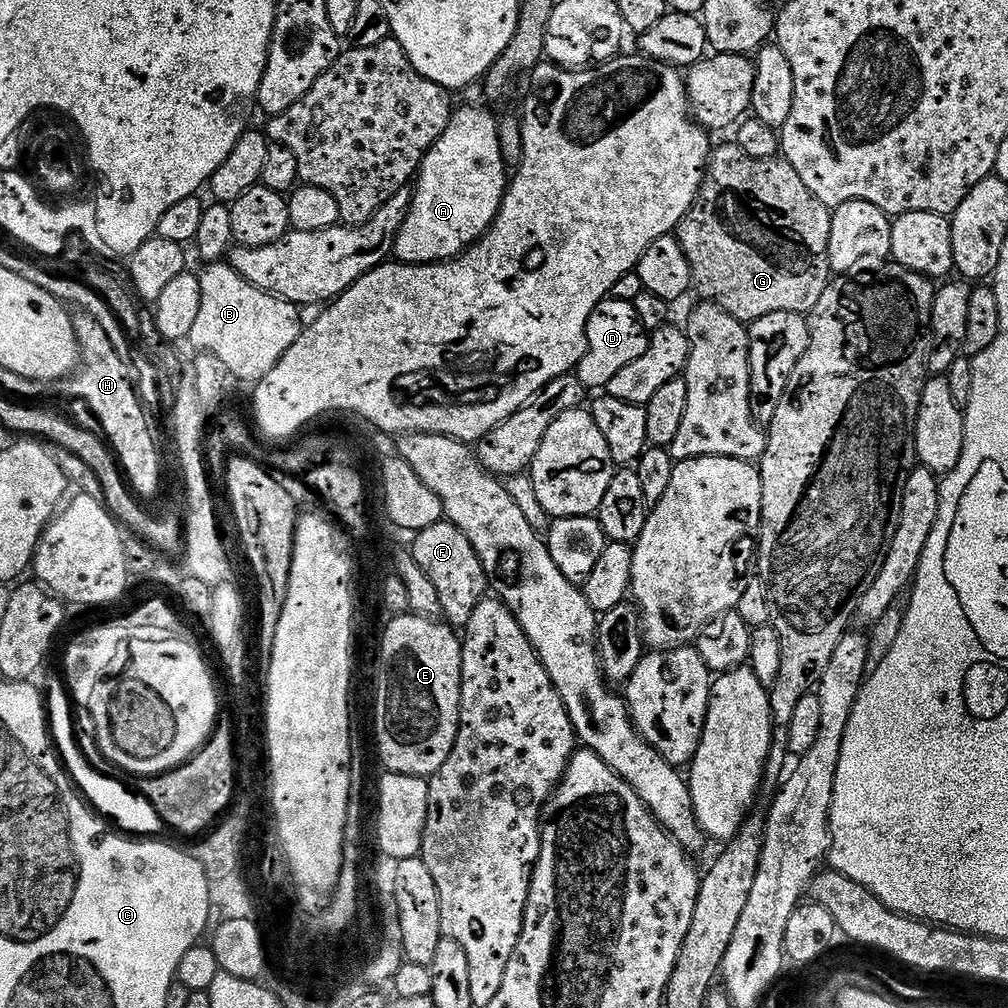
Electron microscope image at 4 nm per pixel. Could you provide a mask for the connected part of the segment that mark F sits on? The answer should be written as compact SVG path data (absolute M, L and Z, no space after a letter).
M441 522L423 528L415 533L415 537L420 539L420 543L411 543L410 555L419 556L422 568L427 568L426 574L434 582L440 599L439 611L448 615L446 620L449 625L467 625L478 603L476 579L481 579L482 569L480 559L476 557L476 551L470 546L466 534L462 534L462 530L458 530L453 524Z

